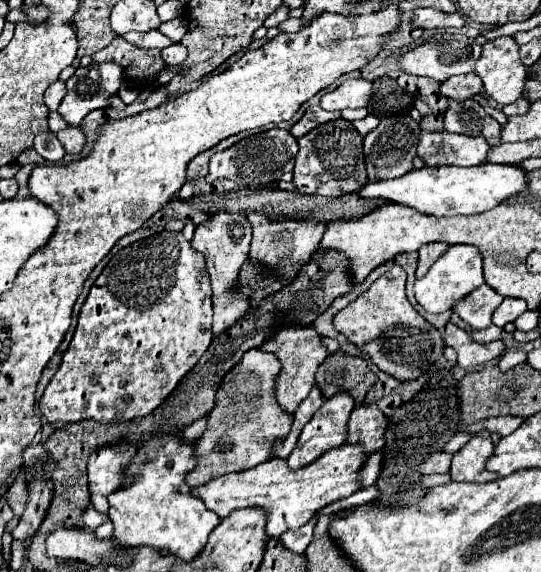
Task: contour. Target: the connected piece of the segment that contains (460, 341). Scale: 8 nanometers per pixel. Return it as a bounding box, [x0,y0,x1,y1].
[444,323,504,371]

